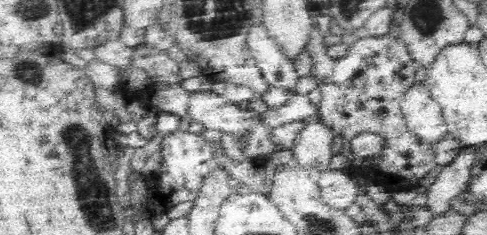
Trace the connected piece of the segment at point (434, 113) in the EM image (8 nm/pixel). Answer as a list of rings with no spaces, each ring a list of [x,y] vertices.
[[[416,84],[402,98],[401,108],[406,127],[420,143],[433,146],[449,132],[442,108],[434,101],[424,84]]]

